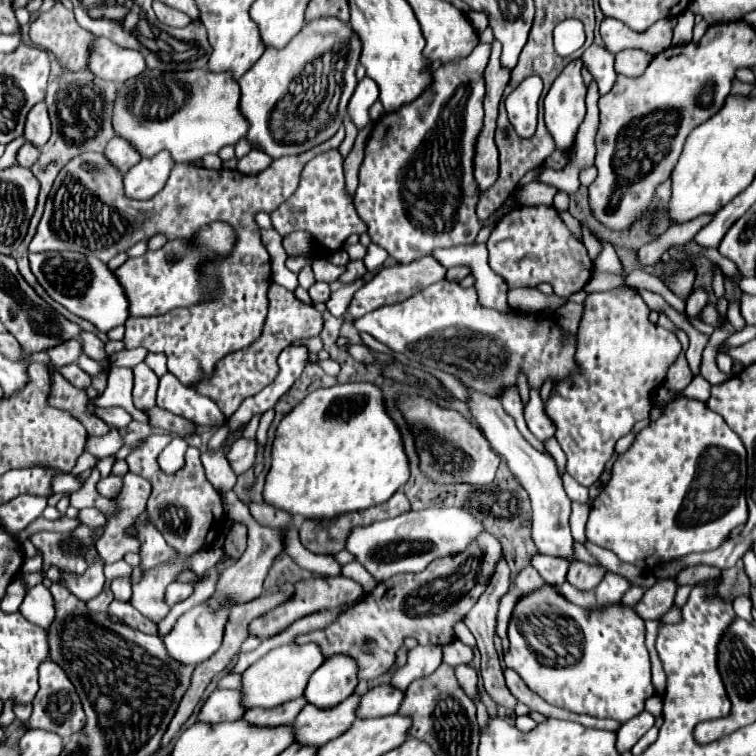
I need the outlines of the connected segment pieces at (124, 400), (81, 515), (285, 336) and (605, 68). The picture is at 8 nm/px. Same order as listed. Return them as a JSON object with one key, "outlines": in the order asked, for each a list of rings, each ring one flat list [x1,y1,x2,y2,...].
{"outlines":[[[111,367,109,369,109,385,105,393,95,399,99,407,111,407,119,405,127,411,133,411,135,405,131,401,131,389,133,389,133,371,127,367]],[[91,508,91,510,80,510,78,513,78,518,82,522,89,527,97,528,97,527,106,527,106,519,103,513,97,508]],[[273,283,269,289,269,313,259,339,255,339,249,347,233,351,223,359,219,359,209,379,201,379,189,387,201,395,211,397,219,405,223,415,231,417,243,399,257,395,263,387,275,381,275,377,279,375,279,365,277,365,279,353,285,347,289,347,293,341,303,339,303,335,307,335,307,339,319,335,321,323,323,323,321,311,317,311,313,305,299,301,291,291]],[[591,45,585,53,583,53,583,63,589,67,589,73,593,75,593,79,597,79,599,83,599,93,605,95,608,93,617,78,617,73,613,69,613,55,597,45]]]}

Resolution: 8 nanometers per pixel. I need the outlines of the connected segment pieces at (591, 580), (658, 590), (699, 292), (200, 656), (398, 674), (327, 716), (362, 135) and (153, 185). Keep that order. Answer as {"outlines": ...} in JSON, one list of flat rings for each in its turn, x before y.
{"outlines":[[[573,561,567,573,567,581,577,589,595,589,595,585,603,579,605,573,607,573,607,567,603,565]],[[675,577,655,579,655,585,649,587,645,591,643,599,635,605,635,611,643,619,659,619,659,617,663,617,669,611,669,607,673,605,675,589,677,589]],[[697,287,691,297,687,299,687,315,689,317,697,317,699,315,699,309,707,303,709,299,709,291,705,287]],[[197,605,181,615,175,627,163,635,169,657,183,665,199,665,221,647,221,629,229,609,211,613,205,605]],[[417,645,407,653,407,663,393,673,391,685,399,691,405,691,411,681,433,673,441,665,441,657,443,653,439,645,431,645,431,647]],[[353,695,331,709,313,709,313,705,305,705,293,723,295,743,311,747,325,745,331,737,337,737,347,725,351,725,357,703,359,695]],[[371,125,365,127,363,131,359,131,359,135,355,139,355,145,353,145,351,153,345,157,345,163,343,163,343,167,345,167,345,191,347,191,349,197,357,189,357,171,359,171,359,165,363,161,363,145,367,141,369,131,371,131]],[[161,151,151,159,141,159,123,177,125,195,131,199,153,197,155,193,159,193,159,189,163,189,171,167,173,167,173,161,167,151]]]}

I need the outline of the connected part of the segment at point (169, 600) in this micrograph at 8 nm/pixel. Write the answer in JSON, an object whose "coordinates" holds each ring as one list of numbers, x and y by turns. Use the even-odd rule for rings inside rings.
{"coordinates":[[171,583,165,591,165,603,169,607,173,607,175,603,183,601,187,595,193,593,193,585,185,585,185,583]]}

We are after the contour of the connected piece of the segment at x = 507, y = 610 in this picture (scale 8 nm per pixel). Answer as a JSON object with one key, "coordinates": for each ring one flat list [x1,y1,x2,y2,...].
{"coordinates":[[511,589,509,593,505,593,499,601,499,611,497,611,497,627,495,627,495,633,501,637,501,641,507,641,507,623,509,623,509,617,513,613,513,607,517,603,517,599,521,597,521,593,517,589]]}

